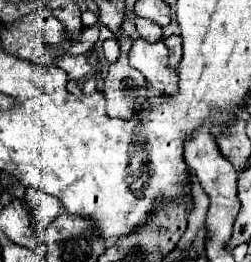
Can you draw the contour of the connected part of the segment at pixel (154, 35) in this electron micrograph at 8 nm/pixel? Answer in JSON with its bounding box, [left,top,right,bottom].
[135,17,163,41]

